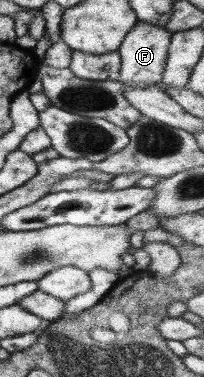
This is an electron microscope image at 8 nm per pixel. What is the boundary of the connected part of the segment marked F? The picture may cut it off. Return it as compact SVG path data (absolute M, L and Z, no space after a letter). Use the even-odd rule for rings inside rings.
M140 20L136 22L128 31L117 50L117 53L121 56L119 81L123 86L143 87L156 84L161 85L170 43L171 33L164 27L154 26L152 23L145 23Z

